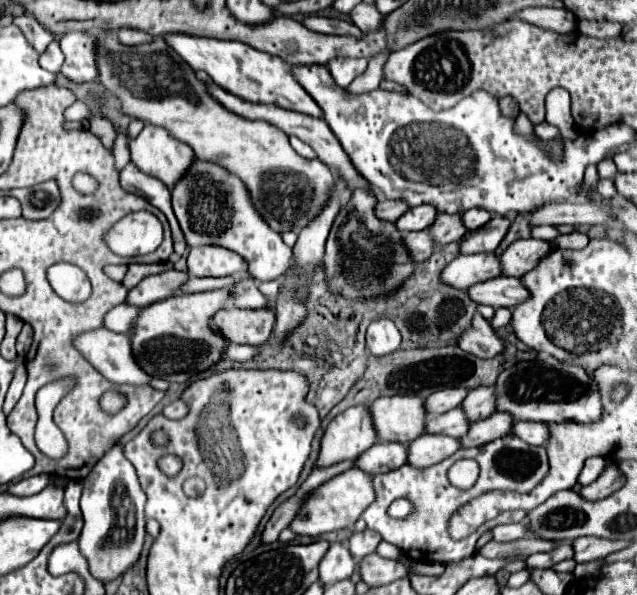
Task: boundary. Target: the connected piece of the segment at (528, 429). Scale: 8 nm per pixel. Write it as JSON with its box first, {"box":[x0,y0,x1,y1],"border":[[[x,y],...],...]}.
{"box":[513,421,551,445],"border":[[[517,421],[513,425],[513,433],[517,433],[523,441],[531,445],[547,445],[551,431],[545,423],[531,423],[531,421]]]}

